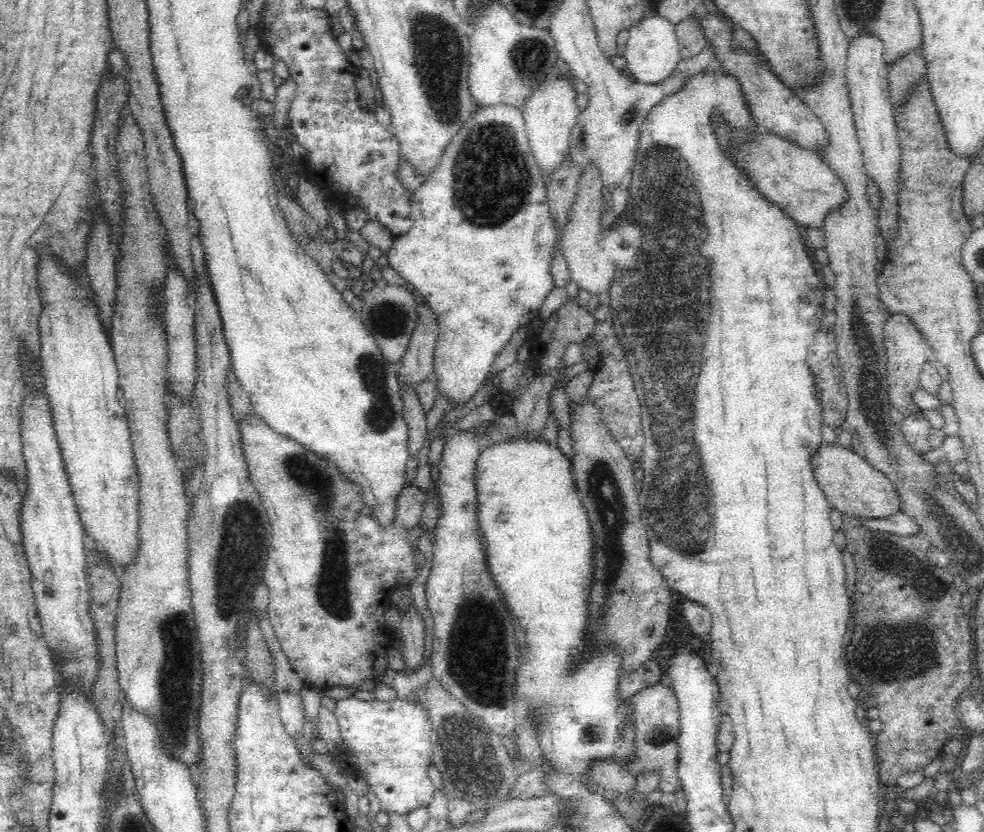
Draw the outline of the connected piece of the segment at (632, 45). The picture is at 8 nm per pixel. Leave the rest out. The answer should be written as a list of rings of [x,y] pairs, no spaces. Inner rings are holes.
[[[652,14],[648,18],[641,18],[628,30],[630,31],[630,38],[628,38],[624,58],[630,74],[638,82],[644,84],[656,84],[666,80],[681,61],[674,25],[662,16]]]

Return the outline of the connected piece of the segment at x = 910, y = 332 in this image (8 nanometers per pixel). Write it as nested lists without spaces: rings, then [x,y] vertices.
[[[885,314],[884,345],[888,361],[888,394],[891,405],[906,413],[912,401],[912,394],[920,388],[920,373],[923,364],[932,357],[931,346],[916,328],[916,325],[904,314]]]

